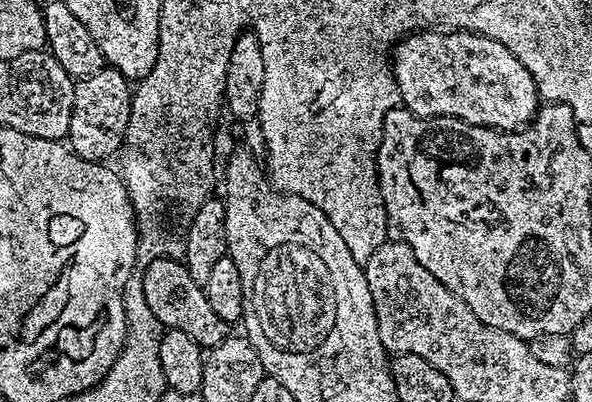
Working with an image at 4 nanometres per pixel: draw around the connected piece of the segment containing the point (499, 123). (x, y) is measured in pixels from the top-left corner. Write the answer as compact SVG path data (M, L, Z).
M418 30L408 33L397 41L391 52L391 67L393 77L397 79L397 93L401 95L401 104L410 108L417 116L446 116L447 118L459 118L468 124L483 126L484 128L497 128L501 132L515 132L519 128L524 128L530 120L537 114L539 107L539 97L537 94L537 83L531 78L527 66L503 46L503 42L495 42L495 38L480 36L478 32L467 32L464 30Z

